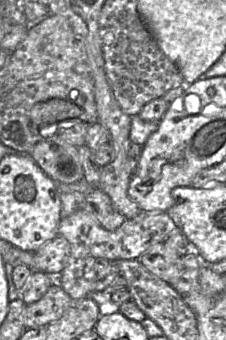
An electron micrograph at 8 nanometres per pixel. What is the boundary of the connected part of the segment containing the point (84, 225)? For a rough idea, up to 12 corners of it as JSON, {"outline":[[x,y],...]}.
{"outline":[[83,208],[60,220],[70,244],[58,282],[91,296],[95,261],[138,260],[180,230],[166,212],[141,211],[115,231]]}

